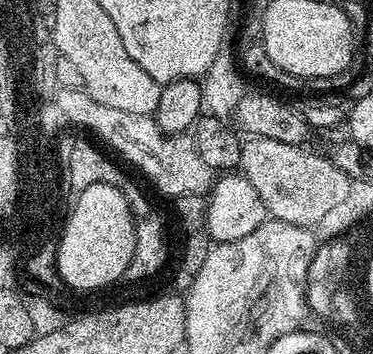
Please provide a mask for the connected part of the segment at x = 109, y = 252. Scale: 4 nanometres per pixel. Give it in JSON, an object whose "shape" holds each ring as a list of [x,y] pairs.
{"shape":[[[92,184],[73,199],[58,243],[58,274],[71,291],[98,290],[125,275],[134,255],[136,215],[118,187]]]}

